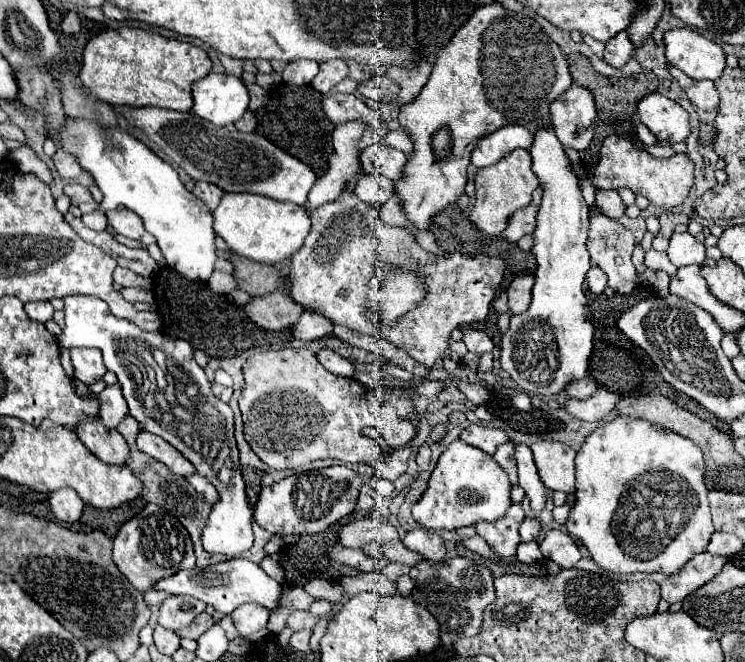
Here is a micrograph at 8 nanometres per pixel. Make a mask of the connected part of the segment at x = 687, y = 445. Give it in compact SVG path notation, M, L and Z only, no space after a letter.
M617 417L597 427L583 443L575 459L575 505L567 519L567 531L583 541L591 559L615 575L665 573L675 575L689 559L703 553L713 529L707 489L703 483L703 453L687 437L649 425L643 419Z

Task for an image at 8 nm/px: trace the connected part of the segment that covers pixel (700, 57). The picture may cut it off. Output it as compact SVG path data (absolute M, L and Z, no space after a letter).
M683 27L665 33L665 55L669 63L695 79L717 81L725 69L723 49L703 35Z

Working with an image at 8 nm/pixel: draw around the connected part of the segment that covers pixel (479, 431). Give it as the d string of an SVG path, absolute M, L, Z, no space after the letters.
M469 425L467 429L463 429L461 433L461 439L489 455L495 453L495 449L499 445L503 445L505 441L509 441L507 433L501 431L501 429L495 429L495 427L485 427L485 425Z

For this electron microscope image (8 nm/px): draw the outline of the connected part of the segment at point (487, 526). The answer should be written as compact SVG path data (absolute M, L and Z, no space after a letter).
M511 505L505 513L505 517L497 519L497 521L479 521L475 523L475 531L477 535L481 535L491 547L493 551L497 551L503 557L513 557L515 549L519 545L519 525L525 519L523 507L521 505Z

